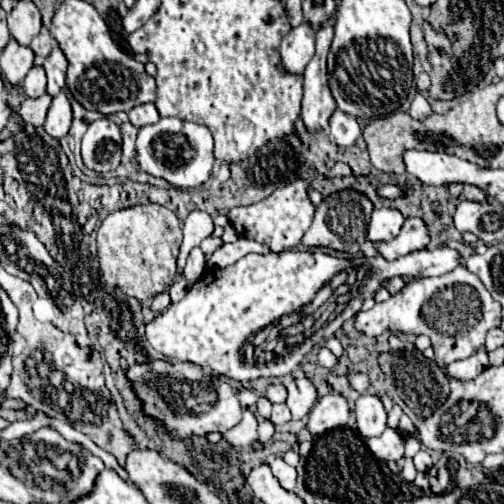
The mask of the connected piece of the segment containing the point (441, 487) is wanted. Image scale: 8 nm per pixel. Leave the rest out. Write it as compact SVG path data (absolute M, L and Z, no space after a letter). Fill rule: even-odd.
M443 453L433 468L437 468L437 474L429 475L430 489L435 494L445 492L451 485L451 474L447 469L447 453Z

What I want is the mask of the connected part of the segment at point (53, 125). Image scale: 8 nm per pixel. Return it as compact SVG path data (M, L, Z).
M59 92L59 96L53 98L53 104L49 108L47 114L47 122L45 122L45 132L51 138L65 138L71 130L71 120L73 120L73 112L71 112L71 104L69 98L65 96L65 92Z

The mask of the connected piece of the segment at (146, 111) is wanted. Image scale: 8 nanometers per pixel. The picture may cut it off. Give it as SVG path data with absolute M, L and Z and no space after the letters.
M139 104L129 112L129 120L133 126L141 128L145 124L155 124L159 122L159 112L155 108L155 104Z

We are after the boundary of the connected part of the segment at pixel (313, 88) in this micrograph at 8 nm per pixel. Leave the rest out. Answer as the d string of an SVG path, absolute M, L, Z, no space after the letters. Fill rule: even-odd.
M333 22L321 26L317 30L317 50L313 60L307 64L303 72L305 80L305 94L303 94L303 124L307 132L321 132L327 128L331 114L335 112L337 104L331 96L331 90L327 86L327 52L333 38Z

